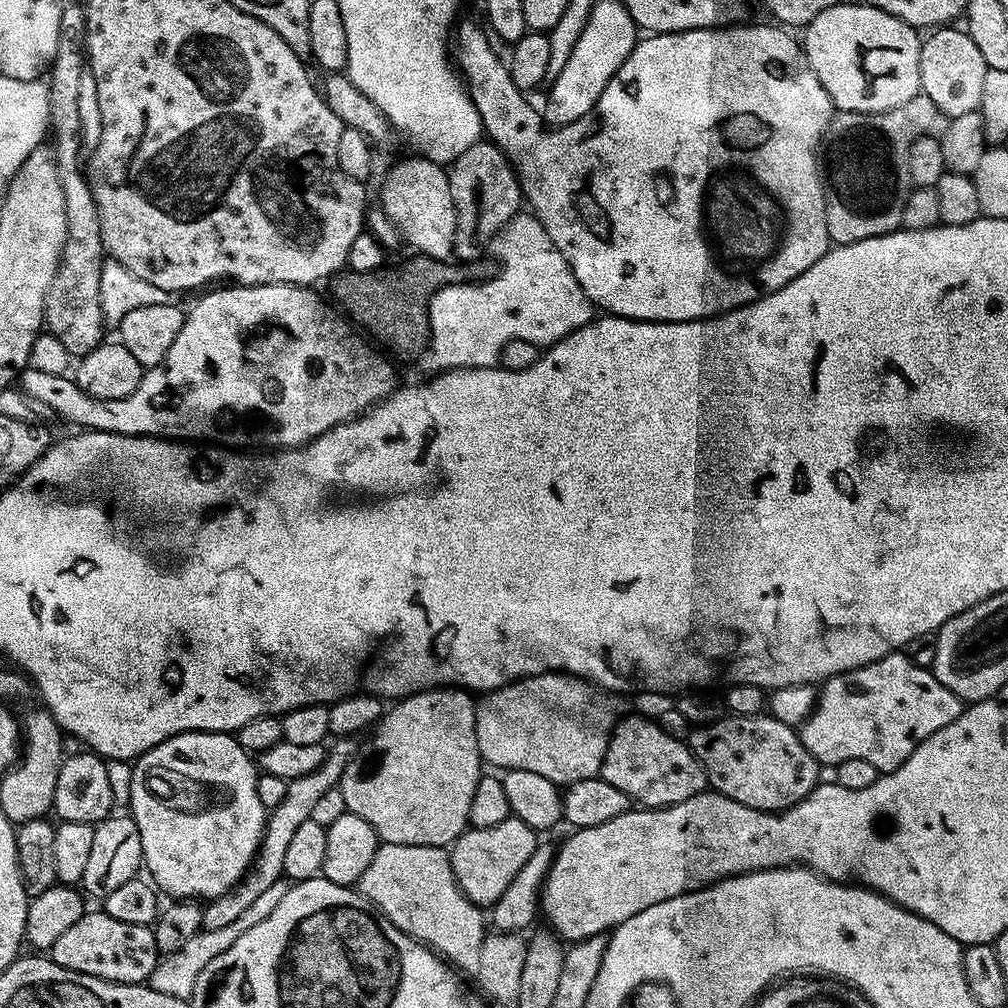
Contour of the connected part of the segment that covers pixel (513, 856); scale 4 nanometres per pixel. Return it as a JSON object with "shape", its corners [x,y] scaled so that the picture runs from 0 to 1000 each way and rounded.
{"shape":[[[505,810],[502,815],[494,815],[494,819],[481,821],[465,820],[446,839],[446,852],[452,878],[460,884],[466,895],[477,899],[487,899],[498,891],[502,879],[518,863],[518,858],[530,847],[534,836],[534,826],[522,815],[512,810]]]}

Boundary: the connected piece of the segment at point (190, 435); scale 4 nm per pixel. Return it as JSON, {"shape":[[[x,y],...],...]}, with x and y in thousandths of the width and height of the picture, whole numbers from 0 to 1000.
{"shape":[[[251,282],[249,284],[218,284],[215,290],[202,294],[189,307],[186,307],[183,322],[173,335],[173,343],[165,347],[165,355],[157,359],[152,365],[146,366],[133,391],[125,391],[125,395],[93,395],[93,391],[85,391],[81,383],[75,381],[70,372],[63,373],[60,369],[47,369],[44,365],[29,363],[20,370],[18,384],[28,392],[41,406],[49,405],[60,417],[74,424],[89,429],[108,429],[109,431],[125,431],[126,433],[157,433],[164,437],[180,438],[213,438],[218,442],[225,442],[231,446],[285,446],[298,444],[312,435],[323,431],[336,421],[342,421],[352,413],[357,413],[378,397],[383,396],[395,384],[393,369],[389,366],[390,358],[384,352],[376,353],[374,346],[324,297],[317,298],[314,287],[310,284],[296,282]]]}

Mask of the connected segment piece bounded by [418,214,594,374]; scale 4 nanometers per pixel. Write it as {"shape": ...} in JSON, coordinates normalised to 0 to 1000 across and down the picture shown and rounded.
{"shape":[[[535,213],[510,215],[492,233],[486,246],[496,259],[496,271],[490,277],[481,282],[445,282],[435,288],[427,300],[429,334],[415,358],[416,364],[421,364],[425,371],[445,369],[447,365],[486,365],[495,362],[498,343],[502,343],[502,339],[517,337],[547,343],[589,316],[587,297],[579,291],[577,284],[573,284],[569,268],[565,268],[562,256],[558,256],[558,248],[554,248],[546,232],[542,232],[542,224]]]}

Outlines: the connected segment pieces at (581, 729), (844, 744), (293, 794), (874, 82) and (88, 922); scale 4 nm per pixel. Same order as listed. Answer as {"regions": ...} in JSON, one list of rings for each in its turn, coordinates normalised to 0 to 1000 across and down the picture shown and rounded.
{"regions":[[[[539,667],[533,671],[521,671],[519,675],[511,675],[500,683],[492,683],[483,688],[472,699],[472,731],[474,732],[474,744],[476,753],[481,759],[489,758],[492,764],[526,764],[526,768],[538,768],[538,772],[546,772],[554,780],[563,780],[569,776],[577,776],[577,772],[589,772],[594,770],[597,752],[601,748],[601,740],[607,731],[607,725],[611,723],[611,715],[616,713],[614,689],[600,687],[599,684],[586,679],[584,675],[579,675],[576,671],[564,671],[563,667]]],[[[891,646],[879,653],[871,653],[871,657],[863,657],[816,676],[810,691],[810,702],[792,725],[800,744],[808,748],[813,759],[828,760],[843,756],[843,752],[855,752],[876,768],[891,764],[891,760],[895,760],[895,756],[899,756],[899,752],[903,752],[903,748],[907,748],[907,744],[911,744],[911,740],[919,736],[923,728],[931,728],[931,724],[942,720],[942,716],[946,716],[953,705],[953,694],[938,681],[935,681],[935,677],[931,677],[928,667],[907,661],[900,649]]],[[[333,732],[328,735],[328,738],[322,745],[321,755],[315,764],[312,764],[308,768],[300,768],[300,772],[286,775],[284,789],[280,791],[280,796],[276,796],[276,800],[272,800],[265,807],[262,815],[262,829],[258,832],[258,841],[254,845],[254,852],[250,854],[249,861],[227,885],[205,894],[201,898],[199,922],[217,923],[228,915],[233,915],[262,884],[268,879],[272,879],[272,875],[276,875],[282,869],[284,843],[292,832],[296,819],[300,819],[300,815],[310,813],[312,799],[323,789],[323,784],[336,779],[343,760],[347,760],[347,756],[353,750],[355,738],[352,733]]],[[[823,6],[796,32],[798,56],[826,104],[840,113],[887,109],[914,94],[915,36],[899,22],[867,6]]],[[[102,903],[84,904],[83,909],[77,911],[77,915],[73,915],[73,919],[69,919],[69,923],[65,923],[50,942],[50,951],[65,962],[118,976],[144,975],[160,948],[150,920],[117,915],[117,911],[109,911],[109,907]]]]}

